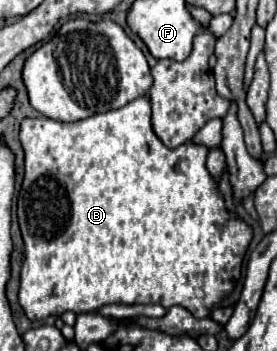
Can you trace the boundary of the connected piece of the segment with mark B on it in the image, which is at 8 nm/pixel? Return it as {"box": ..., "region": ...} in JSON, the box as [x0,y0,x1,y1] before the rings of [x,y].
{"box":[18,96,252,320],"region":[[[140,96],[132,100],[130,104],[108,110],[102,114],[94,114],[90,118],[78,120],[78,122],[56,122],[52,118],[40,116],[40,118],[24,118],[20,128],[20,142],[24,146],[26,154],[26,176],[20,188],[18,196],[18,222],[24,238],[24,250],[26,258],[20,270],[20,306],[24,308],[26,316],[30,320],[44,320],[52,314],[62,314],[66,310],[74,314],[92,312],[96,308],[102,308],[106,304],[162,304],[164,308],[170,306],[184,306],[188,308],[196,318],[206,318],[212,308],[222,302],[236,286],[242,270],[242,260],[248,250],[248,244],[252,240],[252,226],[248,226],[242,218],[228,212],[224,204],[224,196],[218,190],[216,178],[206,170],[206,156],[210,152],[208,146],[186,142],[178,148],[166,148],[162,140],[154,134],[152,122],[150,122],[150,98]]]}

